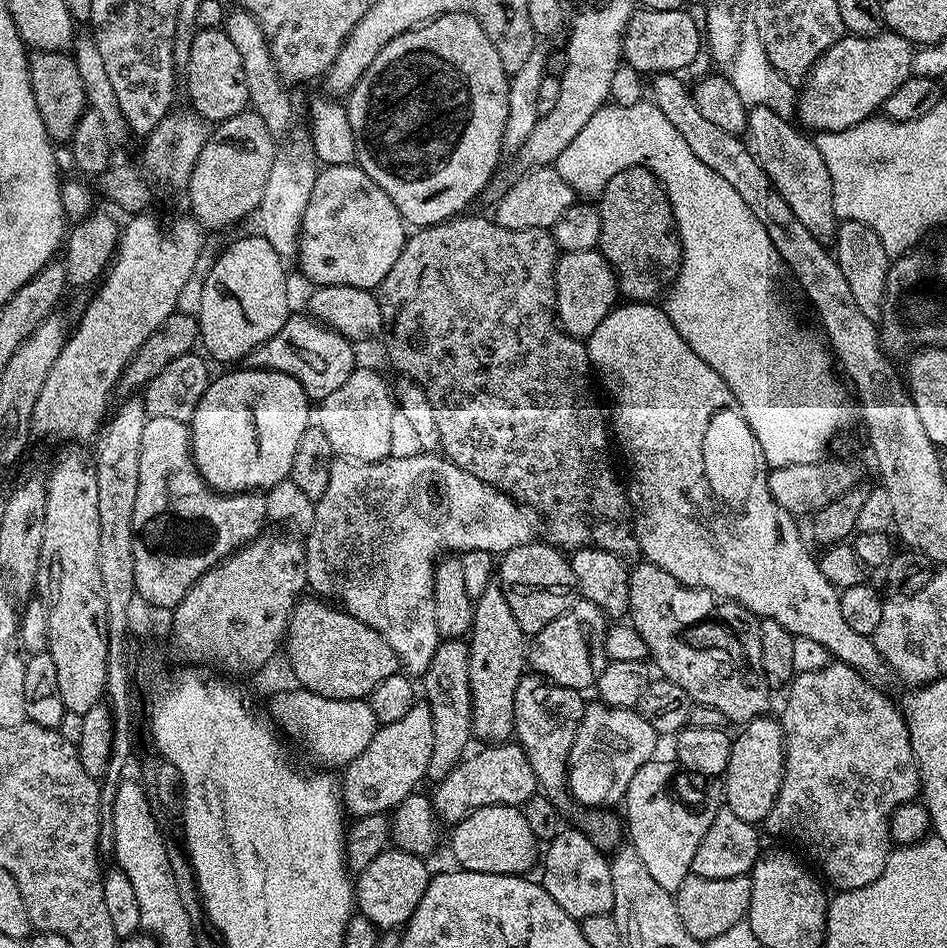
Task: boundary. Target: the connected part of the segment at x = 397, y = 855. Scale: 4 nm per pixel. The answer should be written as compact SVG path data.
M386 850L370 862L370 866L359 869L354 880L356 890L355 907L359 915L370 918L370 922L381 930L400 930L418 910L418 902L422 902L422 894L426 894L426 886L430 879L430 871L421 857L401 852Z

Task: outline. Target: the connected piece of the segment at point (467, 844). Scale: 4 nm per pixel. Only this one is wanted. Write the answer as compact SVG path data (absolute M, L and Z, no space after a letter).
M495 804L482 806L470 813L461 824L455 825L452 832L452 856L459 867L466 872L482 874L502 874L519 876L528 874L532 867L537 867L538 839L523 811L515 804Z

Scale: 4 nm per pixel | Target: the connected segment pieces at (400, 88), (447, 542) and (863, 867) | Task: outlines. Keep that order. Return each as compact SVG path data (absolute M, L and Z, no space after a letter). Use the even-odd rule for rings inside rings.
M464 10L447 12L444 16L437 16L435 20L429 20L413 31L404 32L391 40L378 54L378 58L374 58L374 62L370 62L366 74L362 74L362 78L346 97L350 126L356 139L356 164L390 198L390 202L394 202L405 225L419 230L453 219L461 215L467 209L464 207L487 186L488 179L496 172L496 163L499 162L500 156L502 157L508 113L509 79L510 73L502 70L502 61L498 58L490 38L486 38L482 26L478 26L475 18Z
M423 450L417 451L417 453L417 456L392 454L386 460L333 459L332 465L330 465L330 486L326 490L326 494L322 494L322 498L315 501L314 522L303 541L308 588L316 591L313 593L319 594L321 597L331 598L337 605L342 606L344 611L354 618L358 618L358 622L378 630L378 634L382 634L382 638L386 638L386 642L390 642L390 648L400 659L401 669L412 678L423 677L427 672L442 639L438 630L438 618L434 614L434 574L441 557L445 554L463 554L470 550L486 550L493 554L509 552L514 550L514 546L530 544L537 539L536 520L538 521L534 512L525 508L524 505L516 503L515 500L511 500L505 492L500 492L486 482L474 478L474 474L462 470L447 456Z
M839 662L825 663L823 668L816 668L813 672L801 672L793 679L787 689L788 701L784 704L784 716L782 715L782 727L784 729L784 777L782 786L778 790L778 798L770 810L766 827L772 836L781 836L784 840L789 840L792 844L797 844L814 863L820 867L819 875L823 877L829 885L833 884L833 889L841 892L849 892L862 886L870 886L874 878L886 870L886 862L891 854L894 841L888 831L890 830L889 818L898 810L898 806L911 804L921 795L920 767L916 765L916 755L912 749L912 739L908 733L908 721L899 703L896 704L880 688L875 688L873 681L865 676L863 672L854 670L848 664Z

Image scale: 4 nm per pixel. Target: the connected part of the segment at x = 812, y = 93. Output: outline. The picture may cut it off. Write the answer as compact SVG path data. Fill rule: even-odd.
M881 30L876 36L848 34L837 40L803 77L804 89L799 89L795 110L795 115L800 116L799 123L819 134L846 130L875 117L883 109L886 98L912 75L913 51L909 41L891 30Z

